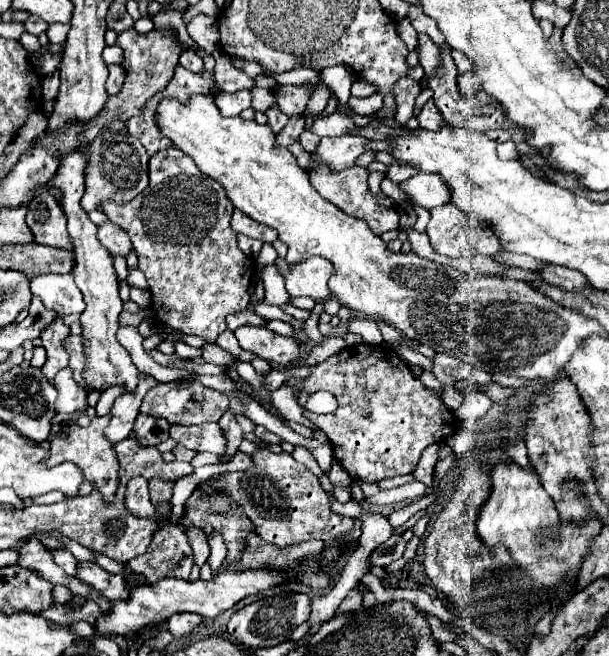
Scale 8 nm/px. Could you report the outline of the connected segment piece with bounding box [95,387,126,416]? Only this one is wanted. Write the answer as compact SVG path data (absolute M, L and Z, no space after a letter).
M123 387L108 388L102 393L95 406L96 414L98 416L104 416L109 414L115 398L119 397L119 395L122 395L124 393L126 393L126 391Z

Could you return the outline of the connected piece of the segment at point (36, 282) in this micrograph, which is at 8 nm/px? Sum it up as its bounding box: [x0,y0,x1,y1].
[30,275,84,315]

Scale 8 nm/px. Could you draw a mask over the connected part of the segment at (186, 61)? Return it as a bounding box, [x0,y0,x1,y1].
[180,51,204,73]

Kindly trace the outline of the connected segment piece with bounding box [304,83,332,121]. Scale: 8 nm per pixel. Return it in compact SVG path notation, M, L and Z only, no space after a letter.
M320 83L320 85L314 89L314 93L312 93L310 101L308 101L308 107L306 107L304 117L306 117L308 121L314 121L312 113L320 113L320 111L326 107L326 103L328 103L330 97L332 97L332 91L328 89L328 85L326 85L326 83Z

